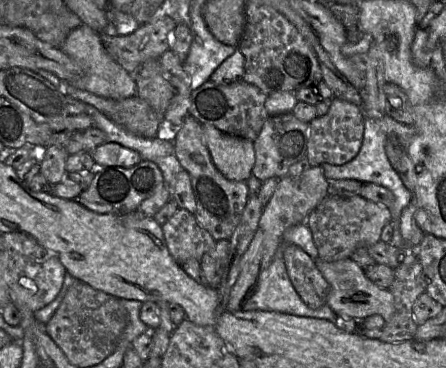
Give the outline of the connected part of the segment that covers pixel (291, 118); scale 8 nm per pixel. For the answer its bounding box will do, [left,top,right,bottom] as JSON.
[252,113,309,182]

